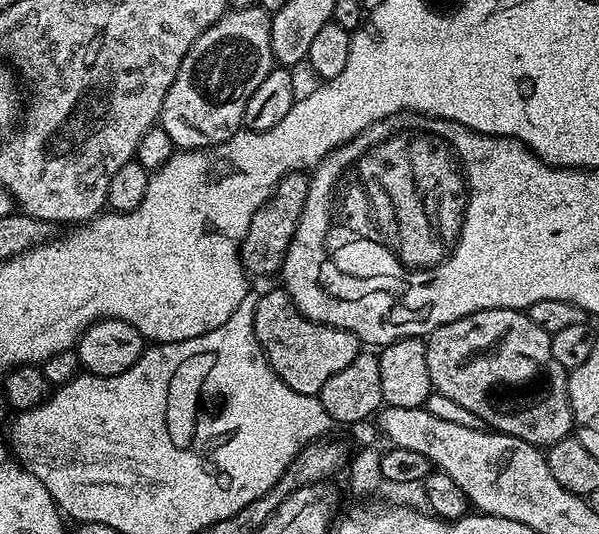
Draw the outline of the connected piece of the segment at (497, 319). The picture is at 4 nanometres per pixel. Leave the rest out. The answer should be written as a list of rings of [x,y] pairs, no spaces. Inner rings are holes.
[[[487,309],[486,311],[471,313],[462,319],[454,319],[454,323],[446,323],[442,327],[438,327],[426,338],[426,364],[430,371],[433,390],[442,395],[447,395],[449,399],[454,399],[454,403],[466,407],[466,411],[474,411],[474,415],[478,415],[478,419],[482,419],[489,430],[514,435],[518,439],[537,447],[547,447],[558,443],[563,437],[567,437],[573,432],[574,422],[570,399],[568,398],[569,370],[564,369],[562,363],[558,363],[558,359],[554,359],[554,351],[550,351],[551,342],[552,334],[542,331],[542,327],[538,327],[538,323],[534,323],[534,319],[530,319],[527,312],[518,309]]]

